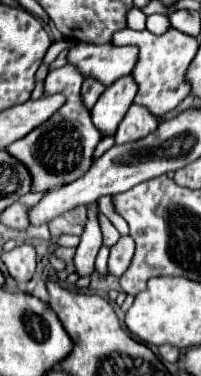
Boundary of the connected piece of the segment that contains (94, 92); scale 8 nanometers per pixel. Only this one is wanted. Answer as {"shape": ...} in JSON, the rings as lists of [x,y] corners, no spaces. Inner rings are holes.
{"shape":[[[84,79],[84,83],[82,83],[82,93],[80,93],[80,97],[82,97],[82,101],[84,101],[84,107],[86,107],[86,109],[92,109],[104,89],[106,89],[106,87],[100,85],[100,81],[88,81],[88,79]]]}

